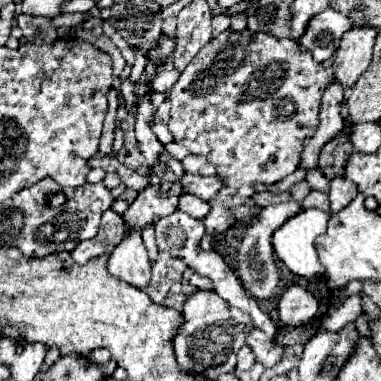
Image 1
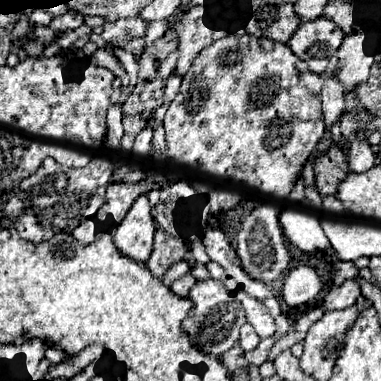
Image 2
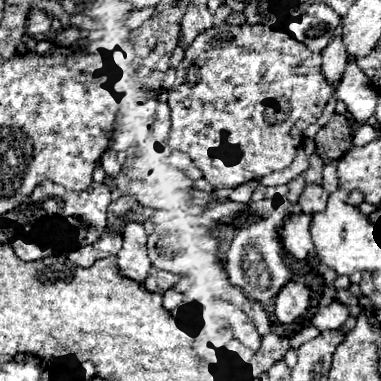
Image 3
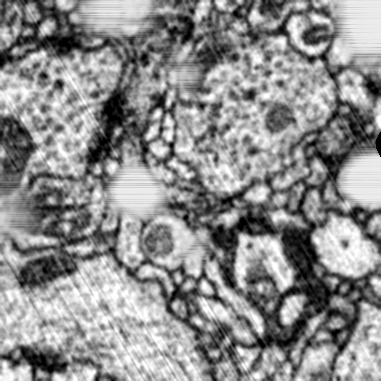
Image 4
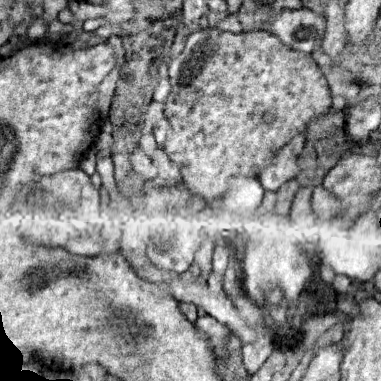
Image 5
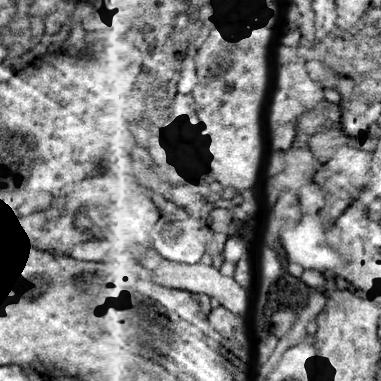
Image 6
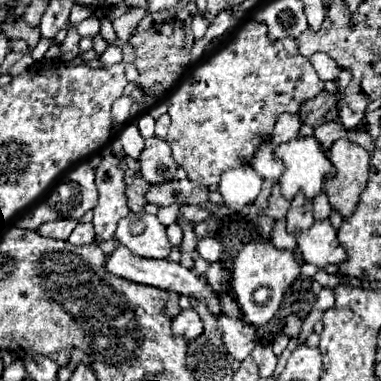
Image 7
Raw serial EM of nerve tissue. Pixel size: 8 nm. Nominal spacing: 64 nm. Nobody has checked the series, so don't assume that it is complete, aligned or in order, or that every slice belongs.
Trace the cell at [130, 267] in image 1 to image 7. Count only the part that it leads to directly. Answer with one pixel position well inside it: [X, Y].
[112, 207]

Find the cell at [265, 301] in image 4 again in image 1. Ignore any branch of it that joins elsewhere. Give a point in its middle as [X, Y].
[257, 269]

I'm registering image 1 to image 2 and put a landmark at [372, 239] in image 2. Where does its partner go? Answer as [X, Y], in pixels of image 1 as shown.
[367, 261]

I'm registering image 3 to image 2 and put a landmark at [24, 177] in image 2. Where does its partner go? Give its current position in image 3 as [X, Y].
[23, 197]

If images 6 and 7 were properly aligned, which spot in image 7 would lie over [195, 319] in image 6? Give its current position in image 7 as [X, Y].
[161, 317]

